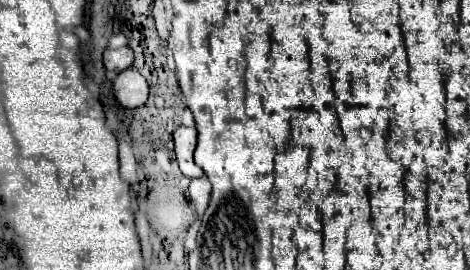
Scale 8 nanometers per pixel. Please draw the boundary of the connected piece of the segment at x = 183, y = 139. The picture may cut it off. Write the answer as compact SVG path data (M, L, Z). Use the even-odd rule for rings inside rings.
M180 126L174 132L174 150L176 150L176 158L178 158L178 164L180 164L180 170L188 178L204 176L204 172L194 164L194 156L192 156L194 148L196 148L196 130Z

